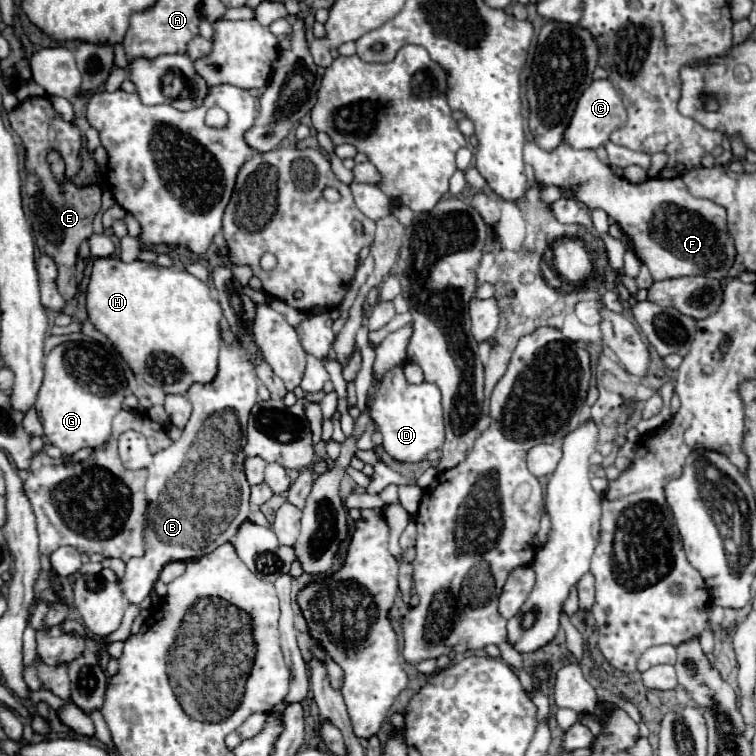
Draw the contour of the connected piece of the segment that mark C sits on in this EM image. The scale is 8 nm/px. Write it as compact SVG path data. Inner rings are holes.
M609 79L593 81L587 91L579 97L575 115L565 131L565 141L575 149L597 149L609 141L609 135L627 123L627 111L621 101L621 95L615 91Z

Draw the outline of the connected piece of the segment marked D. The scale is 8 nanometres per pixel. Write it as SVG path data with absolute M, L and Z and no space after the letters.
M403 365L393 367L379 383L373 381L369 389L369 397L373 399L371 403L371 417L377 423L377 427L383 433L383 449L397 461L407 461L407 463L419 463L427 457L427 453L441 449L445 441L445 427L443 427L443 411L441 411L441 393L439 387L433 383L421 383L421 385L409 385L403 375Z

